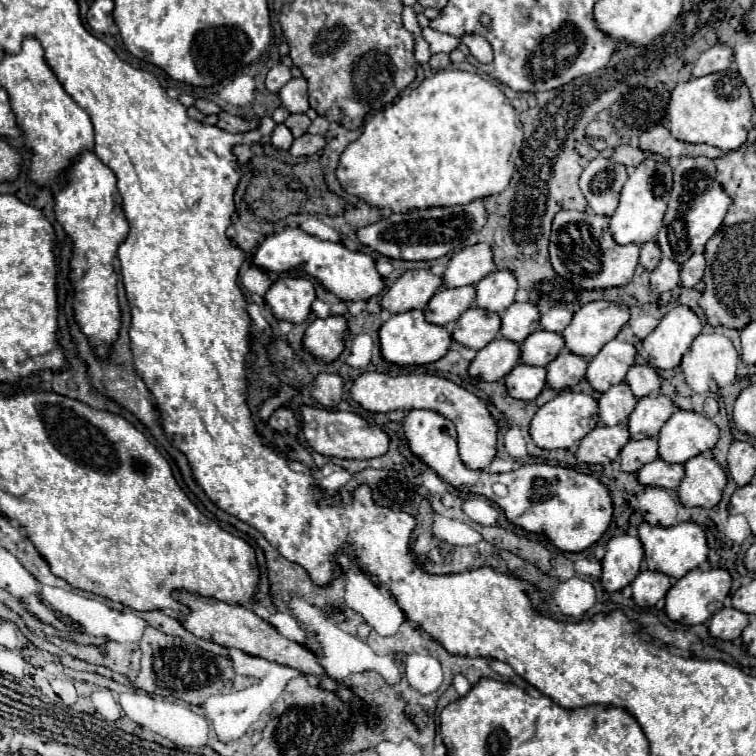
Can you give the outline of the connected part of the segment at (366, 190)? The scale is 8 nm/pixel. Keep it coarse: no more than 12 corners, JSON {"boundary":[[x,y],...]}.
{"boundary":[[439,70],[341,154],[377,208],[503,192],[523,126],[475,72]]}

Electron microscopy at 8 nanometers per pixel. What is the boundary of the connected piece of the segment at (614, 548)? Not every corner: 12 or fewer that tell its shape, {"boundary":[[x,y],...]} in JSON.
{"boundary":[[613,536],[605,546],[601,584],[615,592],[641,570],[637,536]]}

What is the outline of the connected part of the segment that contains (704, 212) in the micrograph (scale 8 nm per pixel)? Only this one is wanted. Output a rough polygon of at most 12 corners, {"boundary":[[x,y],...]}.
{"boundary":[[681,158],[657,242],[683,264],[733,200],[715,162]]}

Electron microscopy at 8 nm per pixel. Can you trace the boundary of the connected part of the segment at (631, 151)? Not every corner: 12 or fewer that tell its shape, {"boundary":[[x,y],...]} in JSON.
{"boundary":[[631,144],[613,148],[613,162],[639,166],[645,158],[663,160],[661,156],[645,154]]}

